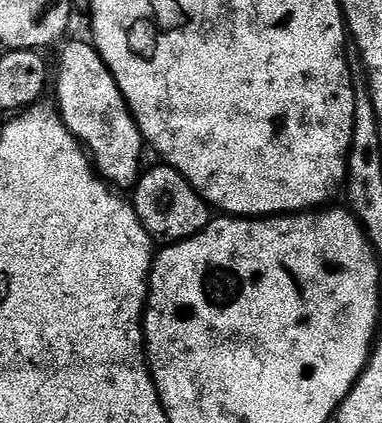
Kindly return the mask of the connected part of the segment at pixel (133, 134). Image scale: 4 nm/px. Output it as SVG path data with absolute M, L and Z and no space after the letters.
M91 42L68 43L61 49L60 60L54 63L54 91L55 87L60 121L80 142L96 174L113 188L135 188L142 174L140 158L146 144L110 69Z

